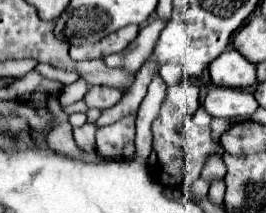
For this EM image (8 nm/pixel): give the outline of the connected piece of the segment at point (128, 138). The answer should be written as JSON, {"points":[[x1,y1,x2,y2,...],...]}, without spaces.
{"points":[[128,114,116,120,110,126,104,126,96,132,96,152,102,158,128,160,134,152,134,132,136,132,136,114]]}

